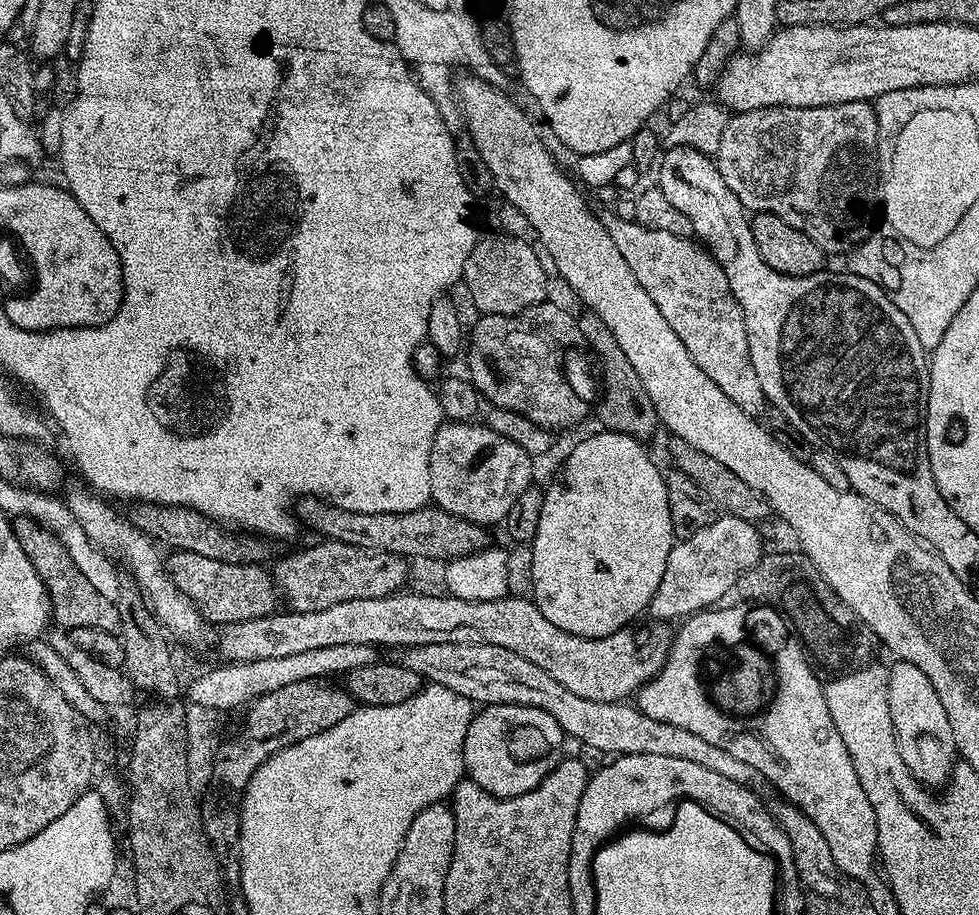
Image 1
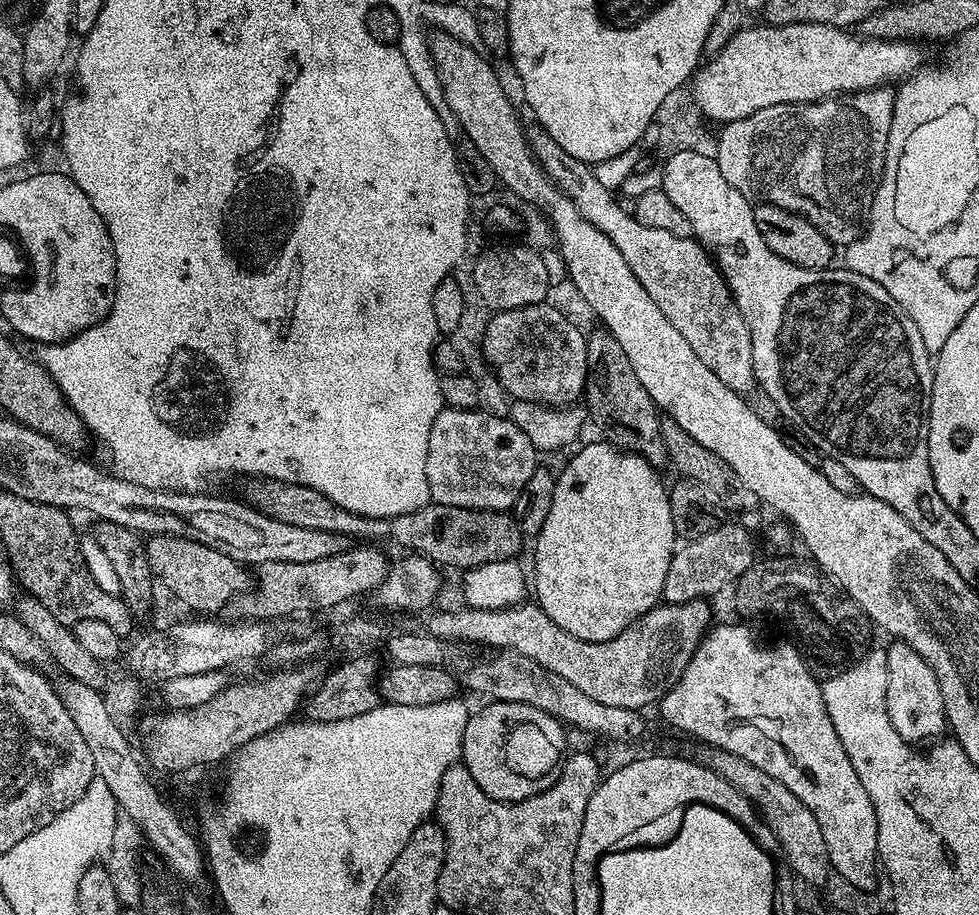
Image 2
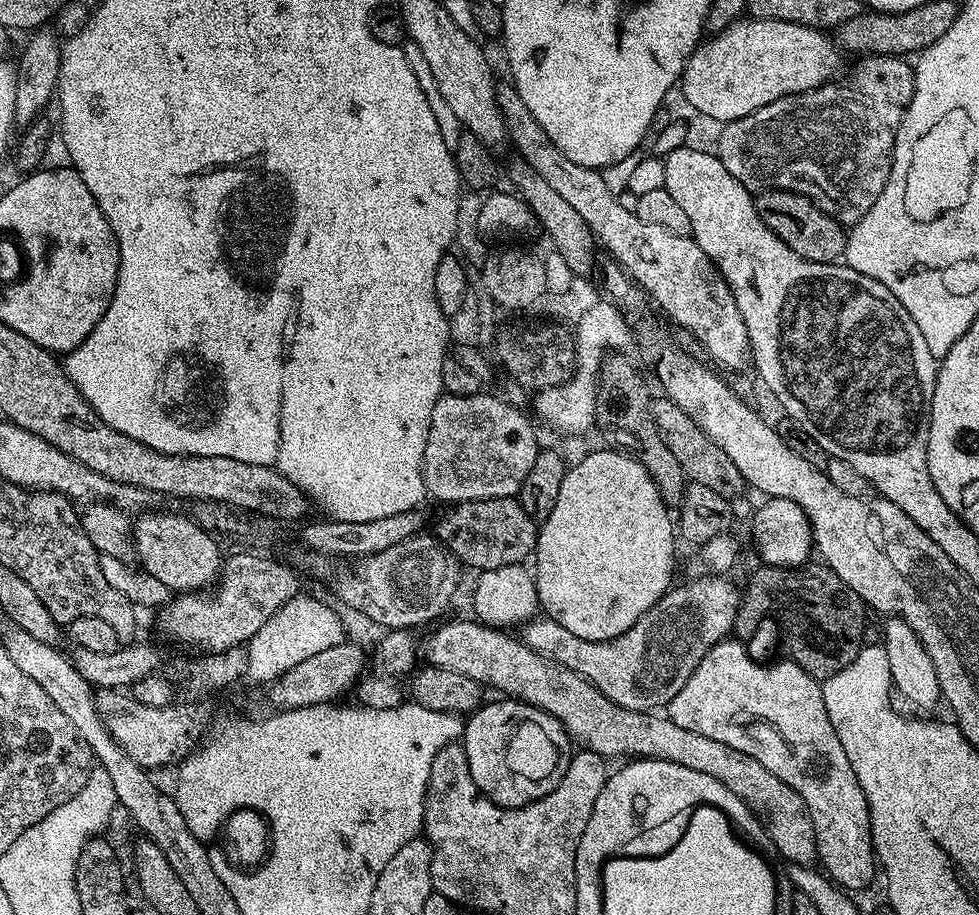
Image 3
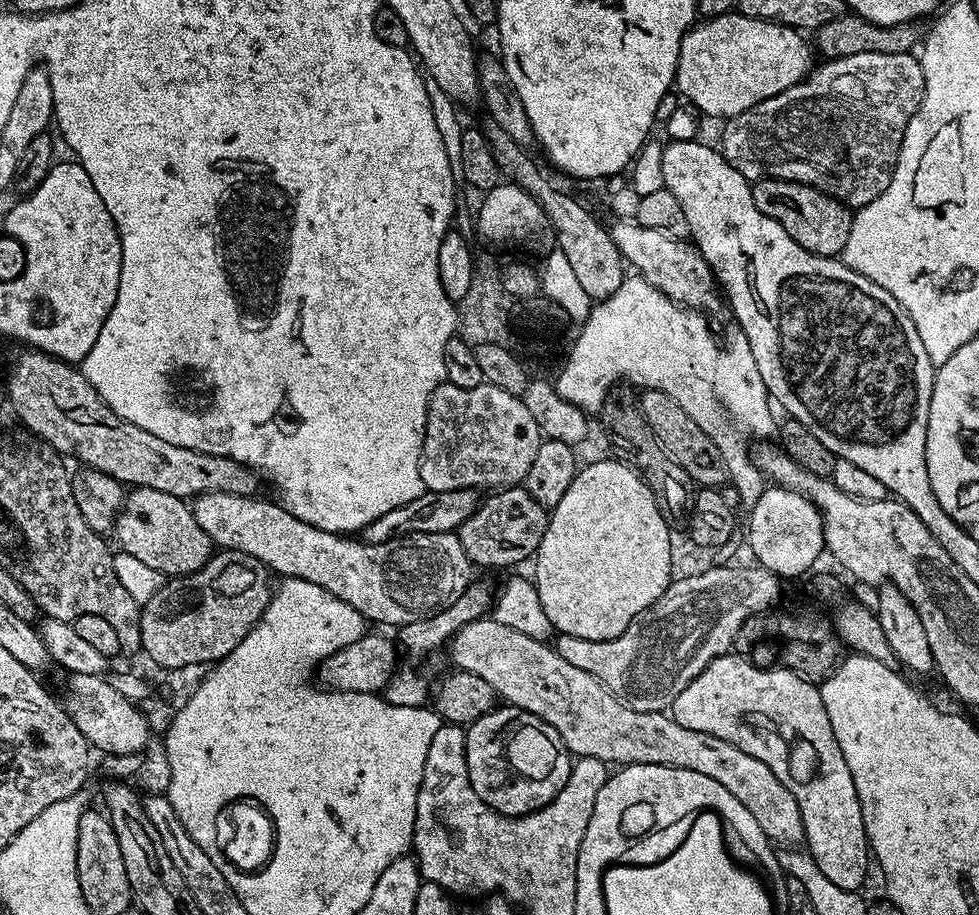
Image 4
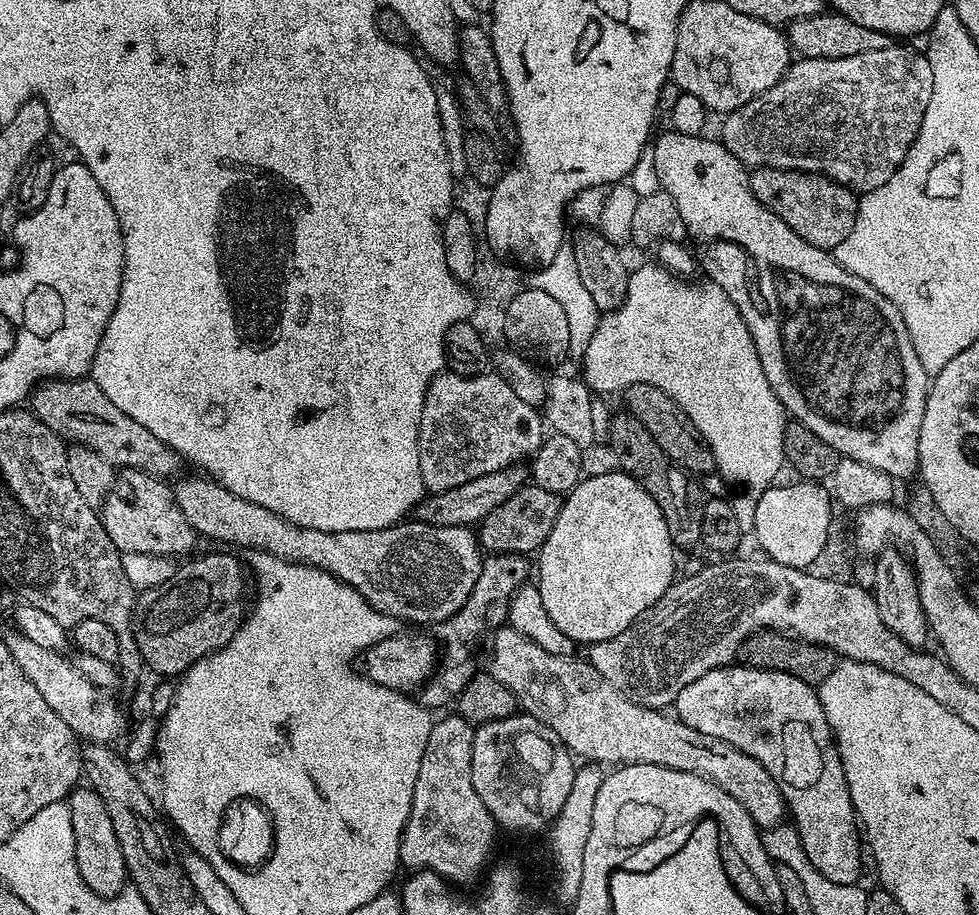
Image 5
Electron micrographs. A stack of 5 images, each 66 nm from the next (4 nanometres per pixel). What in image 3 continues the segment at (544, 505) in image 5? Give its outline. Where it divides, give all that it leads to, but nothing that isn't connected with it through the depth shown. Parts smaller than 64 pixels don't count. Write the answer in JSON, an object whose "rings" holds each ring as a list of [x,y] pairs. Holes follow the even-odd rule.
{"rings":[[[519,499],[468,500],[447,511],[440,520],[438,539],[465,569],[476,568],[477,573],[498,570],[498,566],[524,564],[535,553],[538,521],[526,514]]]}

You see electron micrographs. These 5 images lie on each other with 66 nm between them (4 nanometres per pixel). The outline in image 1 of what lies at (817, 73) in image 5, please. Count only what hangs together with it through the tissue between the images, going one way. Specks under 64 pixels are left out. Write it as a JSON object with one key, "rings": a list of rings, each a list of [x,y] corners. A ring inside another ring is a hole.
{"rings":[[[859,100],[858,102],[842,102],[834,106],[818,106],[817,108],[763,108],[762,110],[750,110],[729,115],[714,159],[722,178],[726,178],[726,186],[730,186],[730,190],[734,190],[738,202],[742,202],[742,206],[749,213],[765,212],[782,218],[782,222],[786,222],[790,226],[794,226],[794,230],[806,234],[806,238],[810,238],[825,254],[832,254],[832,252],[848,254],[864,241],[864,237],[870,231],[868,203],[871,200],[873,203],[874,200],[874,181],[878,176],[877,156],[878,122],[876,121],[876,109],[869,101]]]}

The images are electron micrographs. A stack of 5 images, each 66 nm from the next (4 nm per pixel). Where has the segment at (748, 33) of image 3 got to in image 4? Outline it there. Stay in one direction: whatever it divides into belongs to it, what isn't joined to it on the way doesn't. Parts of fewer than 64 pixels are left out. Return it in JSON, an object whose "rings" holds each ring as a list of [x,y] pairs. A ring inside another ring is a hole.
{"rings":[[[733,10],[722,14],[721,16],[709,16],[701,19],[688,29],[686,35],[682,38],[682,46],[678,50],[678,62],[676,63],[676,78],[674,81],[675,91],[680,91],[683,98],[689,105],[697,109],[700,114],[720,115],[725,118],[731,118],[758,106],[758,102],[766,102],[766,98],[774,98],[774,94],[782,94],[790,86],[794,86],[799,80],[804,79],[814,67],[814,48],[811,43],[804,41],[805,33],[803,31],[791,28],[789,24],[778,24],[774,20],[759,20],[744,16],[739,10]]]}

